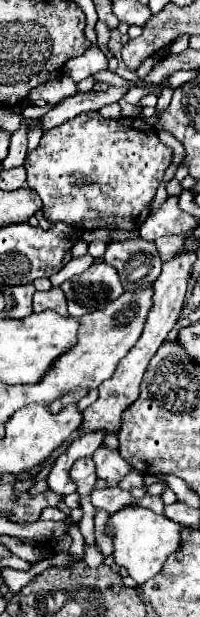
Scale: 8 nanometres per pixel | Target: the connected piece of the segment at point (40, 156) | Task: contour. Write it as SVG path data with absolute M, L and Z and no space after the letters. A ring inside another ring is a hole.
M92 111L44 131L40 145L28 153L24 169L28 173L26 185L34 189L42 199L46 221L66 223L74 229L84 231L94 231L100 227L134 231L140 229L140 225L146 221L150 213L150 203L170 163L172 151L160 143L154 127L150 127L144 119L104 119L100 113Z

